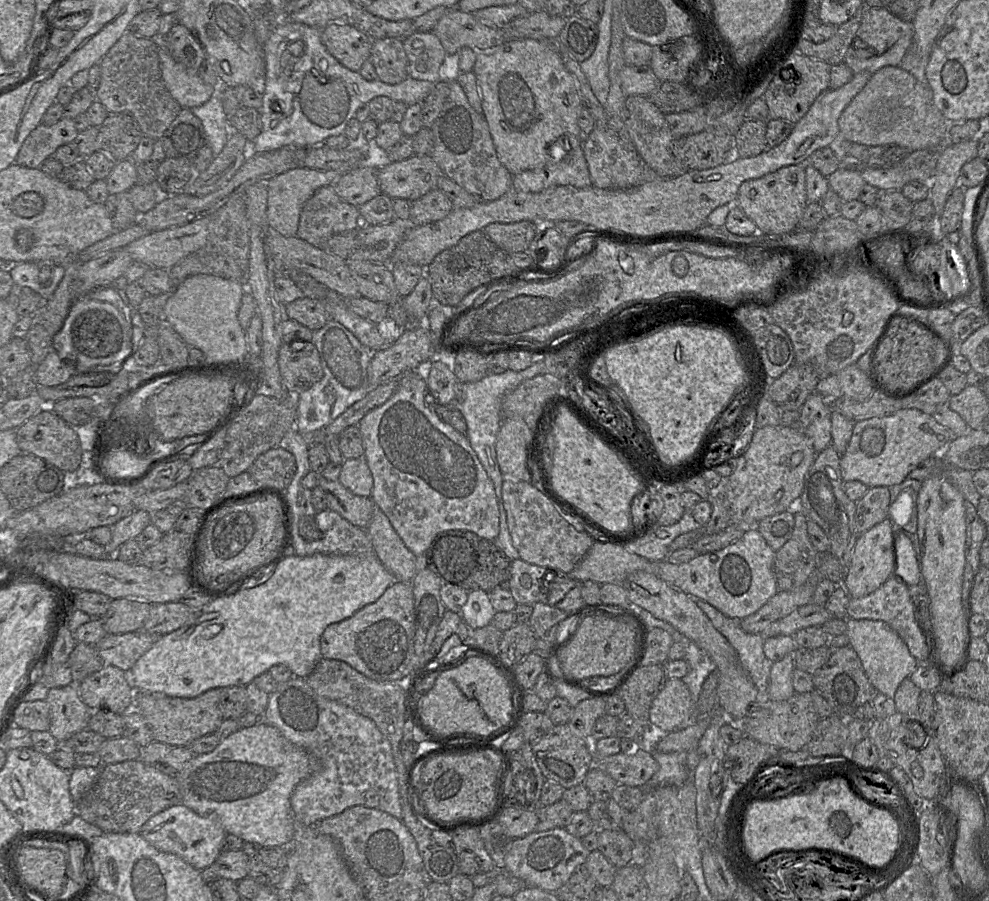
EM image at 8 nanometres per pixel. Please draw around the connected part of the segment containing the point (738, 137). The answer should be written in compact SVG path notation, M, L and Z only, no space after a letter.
M745 119L734 134L734 155L741 158L753 157L767 148L766 121Z

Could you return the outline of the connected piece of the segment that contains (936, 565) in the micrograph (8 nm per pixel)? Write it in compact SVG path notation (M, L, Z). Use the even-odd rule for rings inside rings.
M943 474L932 475L922 482L917 497L918 529L921 547L921 578L930 599L933 633L927 632L931 642L930 660L942 674L946 674L959 659L964 645L964 606L962 601L963 575L966 562L966 513L960 491Z

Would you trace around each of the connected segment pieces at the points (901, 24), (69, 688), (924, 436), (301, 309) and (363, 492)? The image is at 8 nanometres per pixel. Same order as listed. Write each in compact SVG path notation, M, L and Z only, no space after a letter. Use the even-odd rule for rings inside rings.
M864 2L864 6L860 10L860 26L856 33L856 36L854 37L850 47L848 48L846 52L844 63L852 70L853 74L856 74L862 71L868 71L869 73L873 74L885 66L899 66L903 57L910 50L912 46L912 38L913 38L913 28L912 28L911 22L906 22L906 21L901 20L900 18L895 16L889 10L888 7L865 7L865 2Z
M75 684L50 688L46 702L49 705L49 732L58 742L88 728L92 710L82 701Z
M901 408L884 417L873 417L854 422L852 435L847 448L840 458L840 472L843 481L859 481L868 488L892 487L903 482L908 474L925 459L939 455L957 436L939 424L931 414L916 408Z
M309 297L284 305L284 311L286 318L299 322L311 331L322 328L329 321L323 302Z
M365 457L345 459L341 464L338 481L357 496L371 496L373 478Z

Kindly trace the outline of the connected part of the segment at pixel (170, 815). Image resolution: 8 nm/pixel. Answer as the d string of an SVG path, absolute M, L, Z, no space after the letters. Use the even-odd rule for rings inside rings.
M183 804L173 805L149 818L138 833L161 852L174 854L201 871L211 866L223 851L227 835L214 817L200 815Z

